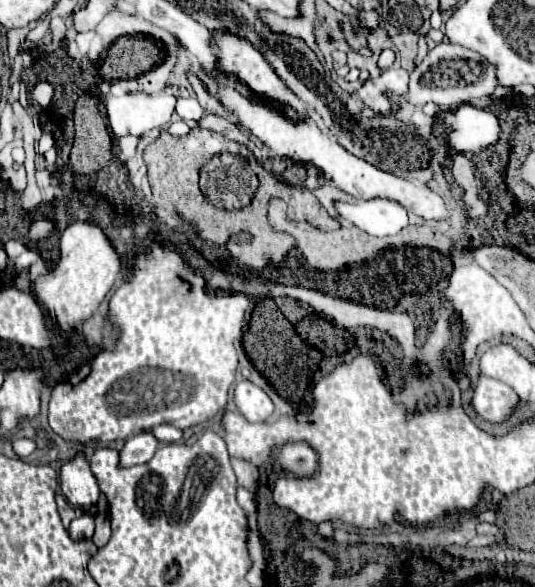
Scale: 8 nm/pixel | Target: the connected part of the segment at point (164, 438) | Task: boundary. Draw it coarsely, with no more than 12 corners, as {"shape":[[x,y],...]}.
{"shape":[[159,424],[147,428],[159,442],[179,442],[183,432],[175,426]]}

